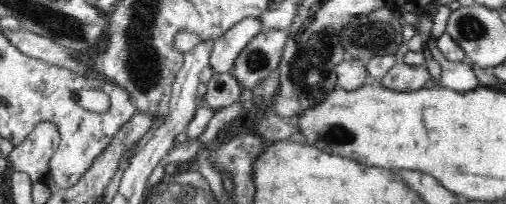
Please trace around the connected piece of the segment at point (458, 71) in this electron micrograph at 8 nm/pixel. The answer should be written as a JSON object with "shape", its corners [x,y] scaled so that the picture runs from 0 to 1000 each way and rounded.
{"shape":[[[854,176],[846,186],[844,221],[852,240],[852,270],[858,270],[858,294],[874,328],[872,426],[897,436],[905,451],[925,451],[947,426],[947,397],[939,377],[931,319],[925,319],[925,299],[885,299],[866,240],[862,191]]]}

